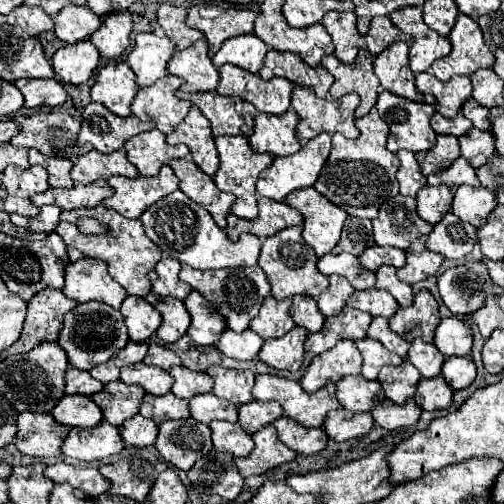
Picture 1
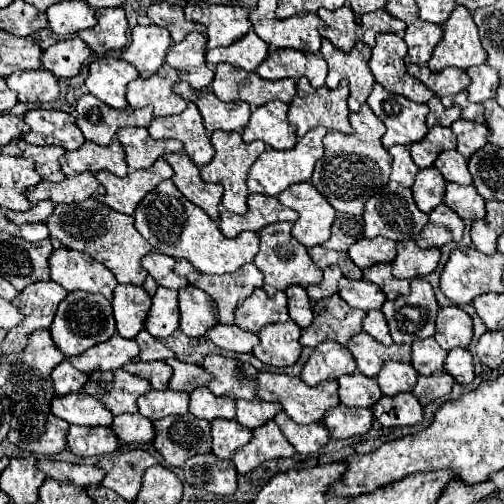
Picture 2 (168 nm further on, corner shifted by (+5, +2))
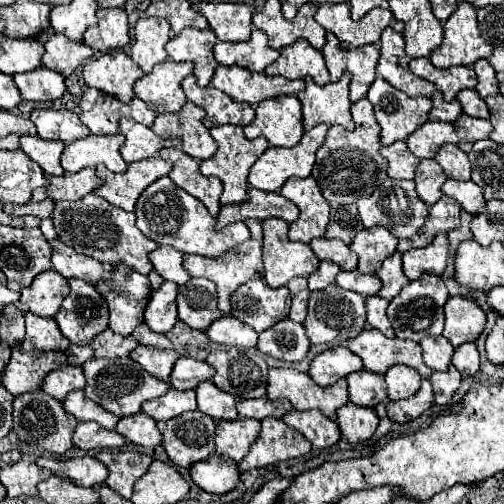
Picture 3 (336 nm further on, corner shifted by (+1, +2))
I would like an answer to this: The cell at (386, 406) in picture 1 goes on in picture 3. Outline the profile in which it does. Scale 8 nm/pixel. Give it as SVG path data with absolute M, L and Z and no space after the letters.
M423 378L417 394L413 394L411 398L405 398L405 400L391 400L387 404L387 416L393 422L405 424L405 422L419 418L425 410L429 410L431 404L433 404L433 390L431 390L429 380Z

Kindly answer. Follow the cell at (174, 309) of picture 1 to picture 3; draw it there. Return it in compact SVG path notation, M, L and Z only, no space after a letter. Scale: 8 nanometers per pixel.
M165 282L159 290L151 294L145 308L145 324L153 332L167 334L177 322L177 284Z

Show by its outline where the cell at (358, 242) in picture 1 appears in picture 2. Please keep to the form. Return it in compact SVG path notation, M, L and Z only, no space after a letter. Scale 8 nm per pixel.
M337 214L331 226L331 238L323 244L329 250L349 250L349 246L363 238L363 216Z

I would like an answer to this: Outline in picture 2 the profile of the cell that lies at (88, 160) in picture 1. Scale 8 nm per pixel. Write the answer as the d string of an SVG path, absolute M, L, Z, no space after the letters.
M115 138L107 146L99 146L95 142L85 142L79 150L65 152L61 158L61 170L67 176L75 176L81 172L99 172L99 170L109 170L115 176L125 176L127 174L127 162L125 162L125 152L121 142Z

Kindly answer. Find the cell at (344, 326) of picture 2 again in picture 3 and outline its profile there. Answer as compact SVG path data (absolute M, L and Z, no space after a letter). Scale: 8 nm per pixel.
M333 284L333 286L327 286L325 290L311 292L309 314L303 322L303 326L305 326L309 342L313 342L313 344L345 342L345 340L355 338L365 328L365 314L367 314L367 308L365 308L365 298L361 294L343 290L341 286Z

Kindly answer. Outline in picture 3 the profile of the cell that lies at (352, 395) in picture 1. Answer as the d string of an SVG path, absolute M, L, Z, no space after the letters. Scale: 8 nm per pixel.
M369 370L353 372L347 376L347 384L349 384L349 400L353 404L375 408L387 398L385 380L381 374Z

